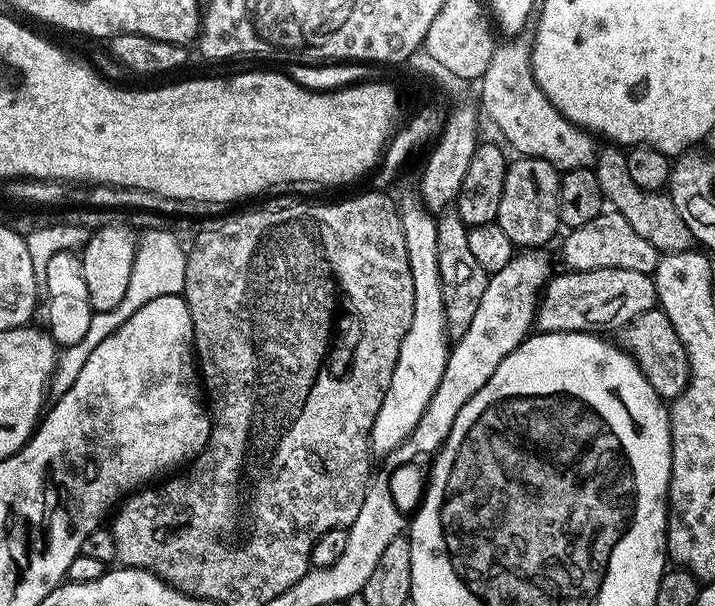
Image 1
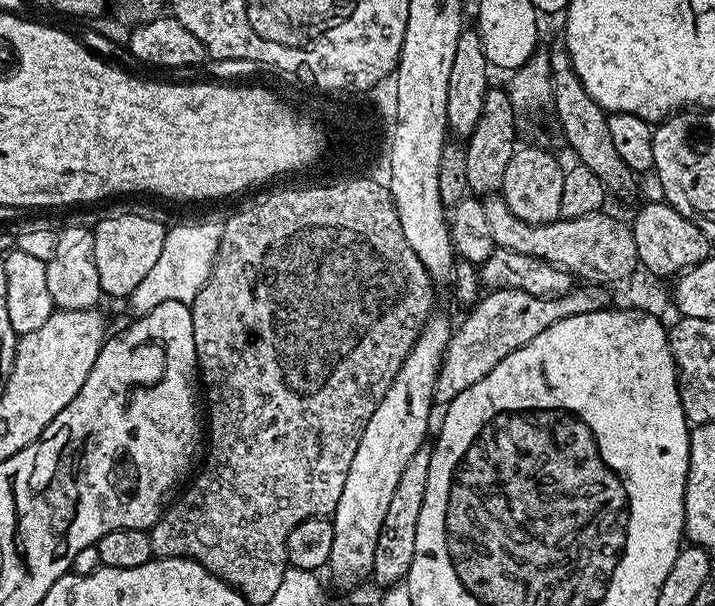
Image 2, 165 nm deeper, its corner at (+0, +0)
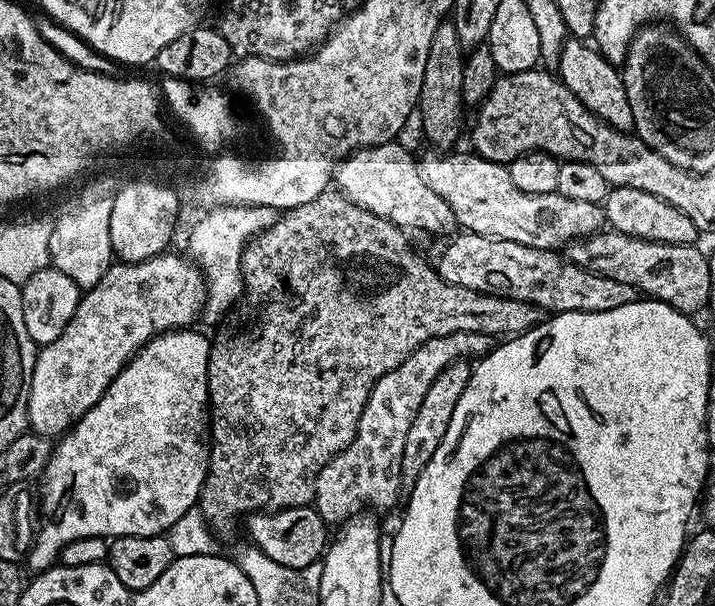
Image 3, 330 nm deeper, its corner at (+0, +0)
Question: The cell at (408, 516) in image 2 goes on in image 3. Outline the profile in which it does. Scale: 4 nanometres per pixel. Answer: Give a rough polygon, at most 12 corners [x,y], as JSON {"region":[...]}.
{"region":[[448,364],[406,430],[401,493],[446,438],[473,365]]}

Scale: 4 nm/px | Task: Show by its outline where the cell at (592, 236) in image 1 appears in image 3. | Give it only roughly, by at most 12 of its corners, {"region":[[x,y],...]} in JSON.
{"region":[[471,151],[419,161],[463,231],[563,249],[603,207],[526,194]]}

